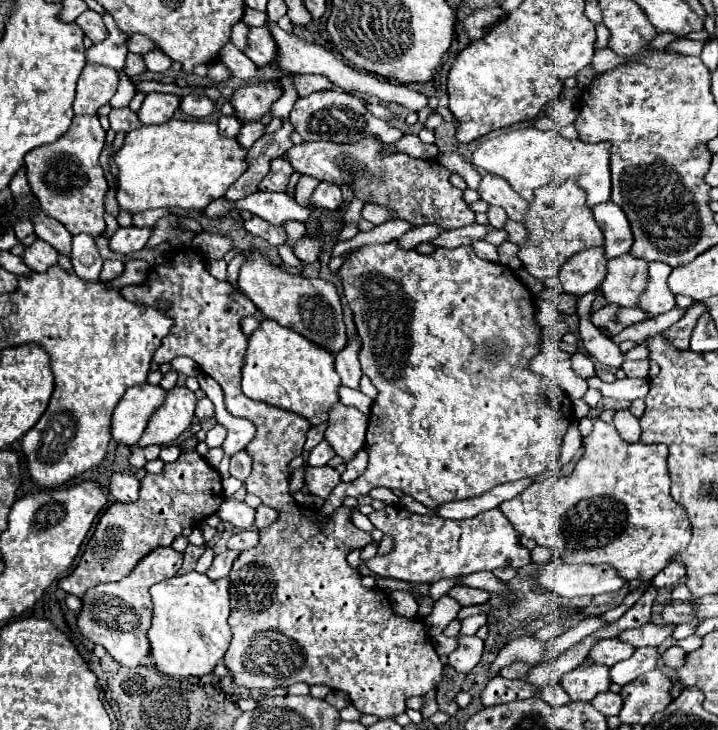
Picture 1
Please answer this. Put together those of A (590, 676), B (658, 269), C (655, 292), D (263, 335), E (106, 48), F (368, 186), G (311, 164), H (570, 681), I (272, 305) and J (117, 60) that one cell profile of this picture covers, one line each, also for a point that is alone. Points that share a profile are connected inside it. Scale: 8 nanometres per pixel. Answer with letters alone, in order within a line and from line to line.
A H
B C
D
E J
F G
I

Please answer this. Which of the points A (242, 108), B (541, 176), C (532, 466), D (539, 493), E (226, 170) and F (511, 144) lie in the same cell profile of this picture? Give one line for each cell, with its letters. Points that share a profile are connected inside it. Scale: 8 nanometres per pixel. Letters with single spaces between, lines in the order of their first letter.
A
B F
C
D
E

